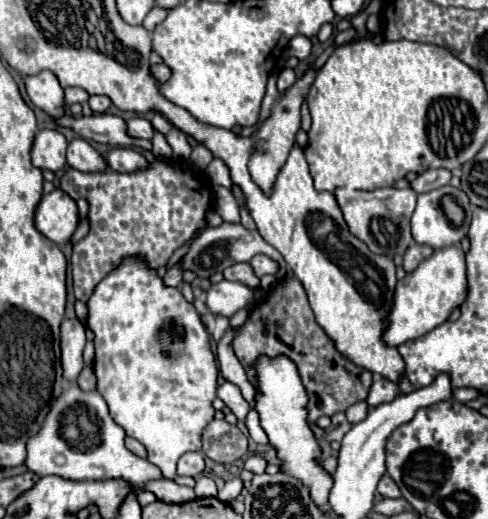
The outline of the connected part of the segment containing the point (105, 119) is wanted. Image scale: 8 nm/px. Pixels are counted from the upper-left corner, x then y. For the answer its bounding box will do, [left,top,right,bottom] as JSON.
[57,114,127,147]

